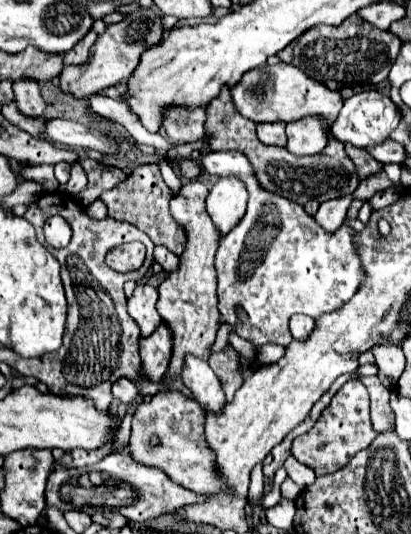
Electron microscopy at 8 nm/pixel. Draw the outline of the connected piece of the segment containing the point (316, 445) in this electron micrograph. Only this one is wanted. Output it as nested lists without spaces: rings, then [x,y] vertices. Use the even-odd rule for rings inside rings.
[[[342,387],[332,397],[330,405],[322,411],[316,425],[308,433],[294,439],[292,455],[300,463],[314,469],[316,475],[320,477],[342,469],[358,451],[364,451],[364,447],[370,447],[370,443],[372,441],[368,441],[368,431],[352,431],[352,389]]]

